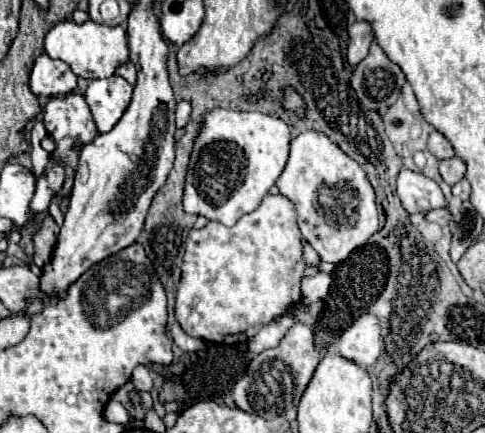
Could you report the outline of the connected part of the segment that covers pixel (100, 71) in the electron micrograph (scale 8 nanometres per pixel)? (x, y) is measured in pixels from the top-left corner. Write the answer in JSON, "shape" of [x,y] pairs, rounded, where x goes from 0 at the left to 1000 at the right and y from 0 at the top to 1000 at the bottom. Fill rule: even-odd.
{"shape":[[[148,46],[120,51],[99,79],[95,79],[95,125],[103,134],[124,134],[136,143],[157,176],[198,185],[198,180],[223,180],[235,171],[239,152],[264,139],[264,88],[260,69],[252,60],[210,60],[190,46],[177,55],[157,55]]]}

